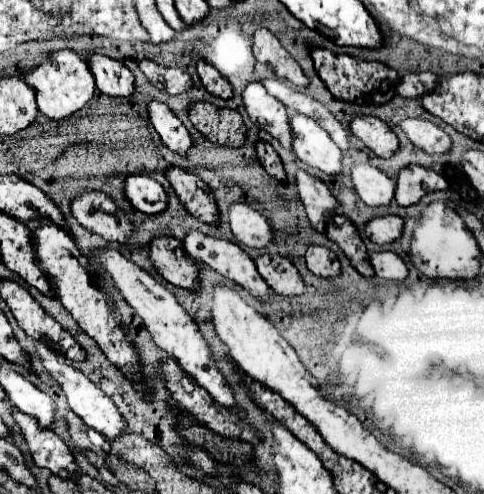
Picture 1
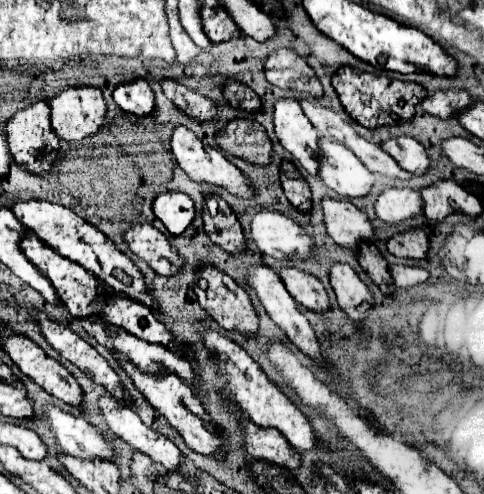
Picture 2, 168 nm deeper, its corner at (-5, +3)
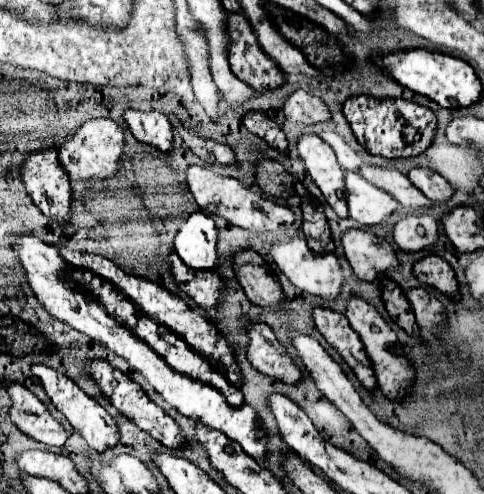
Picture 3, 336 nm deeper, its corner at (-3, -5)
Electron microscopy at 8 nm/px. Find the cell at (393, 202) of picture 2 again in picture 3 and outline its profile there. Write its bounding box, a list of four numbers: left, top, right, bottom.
[394,214,438,252]

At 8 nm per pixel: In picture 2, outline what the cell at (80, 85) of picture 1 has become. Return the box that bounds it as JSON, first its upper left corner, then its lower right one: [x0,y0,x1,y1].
[50,88,106,142]

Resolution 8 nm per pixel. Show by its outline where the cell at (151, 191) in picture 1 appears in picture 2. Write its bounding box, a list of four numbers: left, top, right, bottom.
[154,192,196,236]

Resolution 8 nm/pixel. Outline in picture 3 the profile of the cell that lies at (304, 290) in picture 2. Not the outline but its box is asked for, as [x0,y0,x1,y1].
[312,306,376,390]

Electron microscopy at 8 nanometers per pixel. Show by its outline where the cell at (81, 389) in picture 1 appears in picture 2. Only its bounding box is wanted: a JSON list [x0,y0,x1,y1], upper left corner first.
[100,396,184,472]

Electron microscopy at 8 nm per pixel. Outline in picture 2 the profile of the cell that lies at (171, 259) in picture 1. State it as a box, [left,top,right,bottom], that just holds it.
[194,266,258,336]

